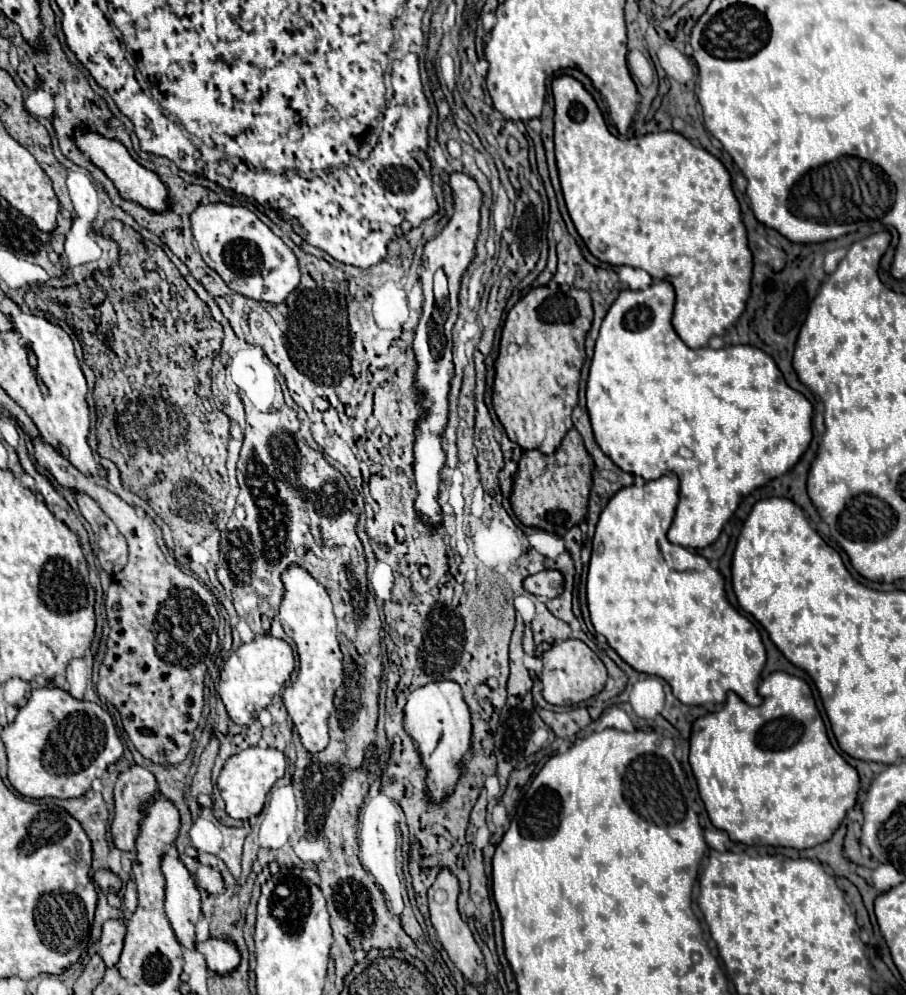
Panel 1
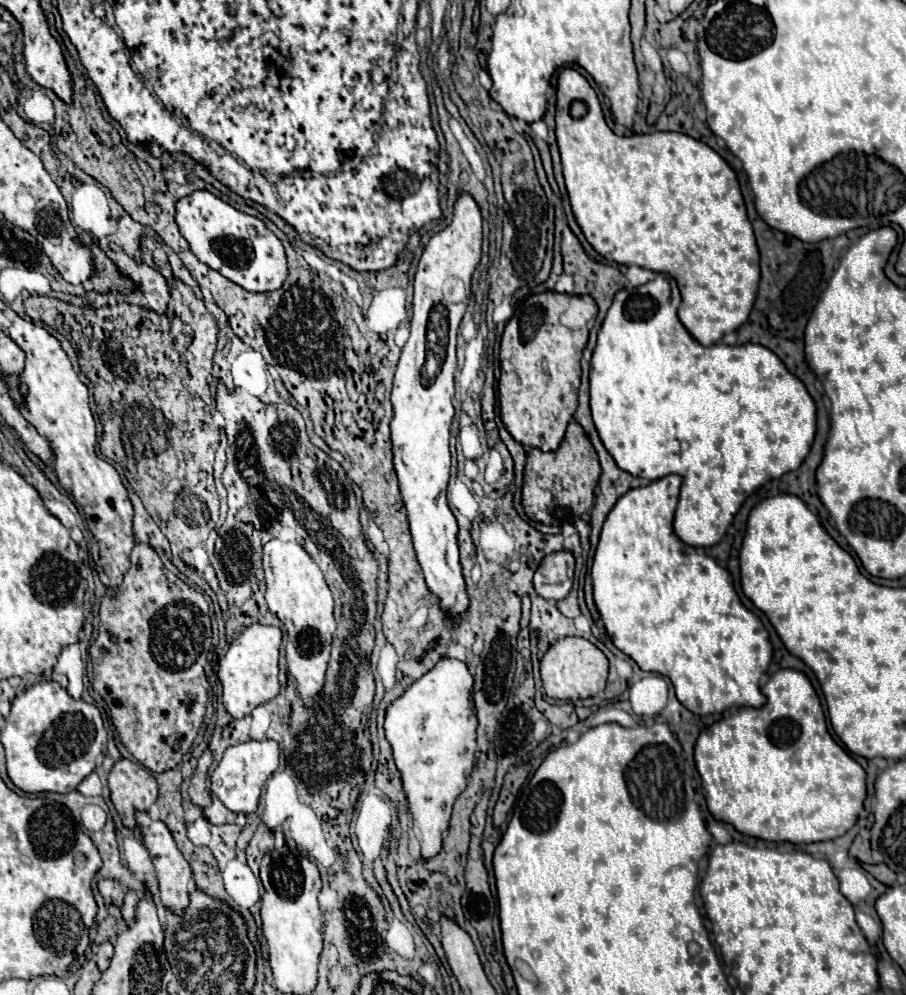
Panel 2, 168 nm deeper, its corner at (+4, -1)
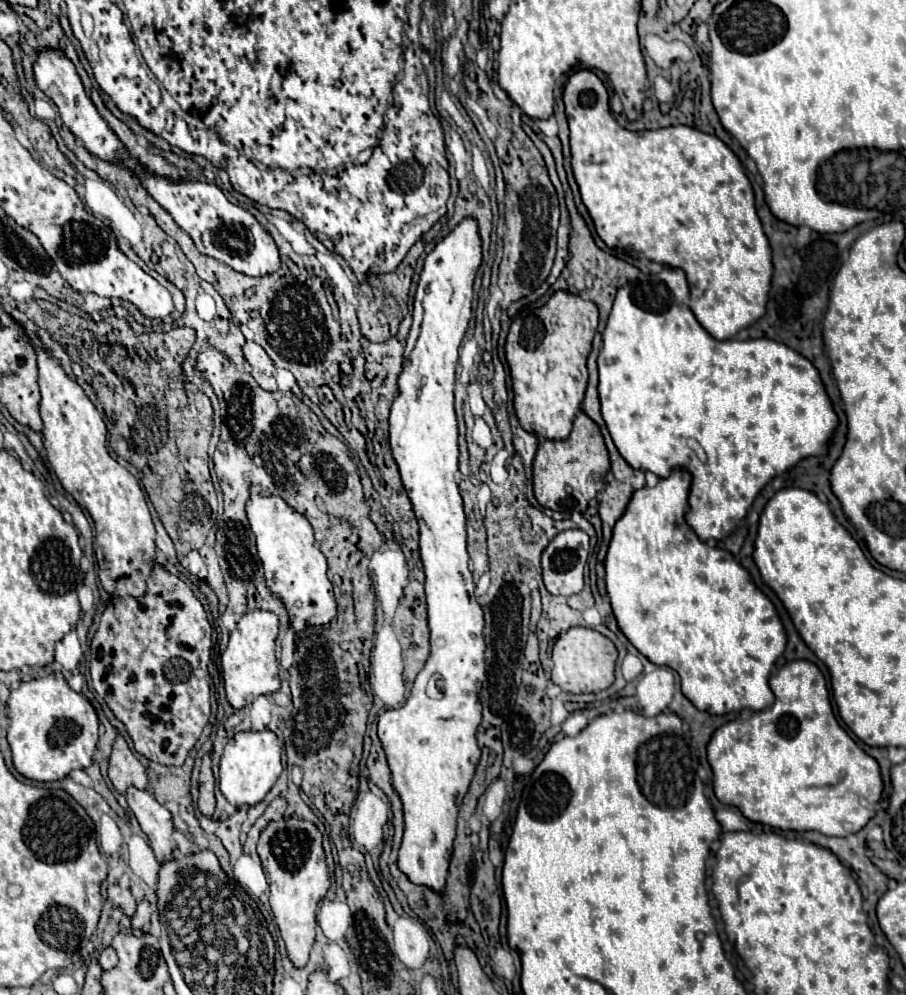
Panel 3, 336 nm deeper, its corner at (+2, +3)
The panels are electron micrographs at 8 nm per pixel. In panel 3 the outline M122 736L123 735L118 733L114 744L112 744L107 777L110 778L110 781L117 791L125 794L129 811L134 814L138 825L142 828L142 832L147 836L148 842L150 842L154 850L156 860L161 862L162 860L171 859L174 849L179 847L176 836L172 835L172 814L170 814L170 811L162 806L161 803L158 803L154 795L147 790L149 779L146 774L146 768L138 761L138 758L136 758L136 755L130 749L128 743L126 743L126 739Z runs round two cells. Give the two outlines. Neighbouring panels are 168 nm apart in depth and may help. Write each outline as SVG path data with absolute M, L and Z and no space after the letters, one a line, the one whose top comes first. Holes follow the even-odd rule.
M118 733L112 744L107 777L122 794L126 793L127 787L147 789L149 779L146 768L138 761L122 736Z
M127 787L125 799L129 811L134 814L142 832L154 850L156 860L171 859L174 849L179 847L176 836L172 835L173 819L170 811L158 803L147 789Z

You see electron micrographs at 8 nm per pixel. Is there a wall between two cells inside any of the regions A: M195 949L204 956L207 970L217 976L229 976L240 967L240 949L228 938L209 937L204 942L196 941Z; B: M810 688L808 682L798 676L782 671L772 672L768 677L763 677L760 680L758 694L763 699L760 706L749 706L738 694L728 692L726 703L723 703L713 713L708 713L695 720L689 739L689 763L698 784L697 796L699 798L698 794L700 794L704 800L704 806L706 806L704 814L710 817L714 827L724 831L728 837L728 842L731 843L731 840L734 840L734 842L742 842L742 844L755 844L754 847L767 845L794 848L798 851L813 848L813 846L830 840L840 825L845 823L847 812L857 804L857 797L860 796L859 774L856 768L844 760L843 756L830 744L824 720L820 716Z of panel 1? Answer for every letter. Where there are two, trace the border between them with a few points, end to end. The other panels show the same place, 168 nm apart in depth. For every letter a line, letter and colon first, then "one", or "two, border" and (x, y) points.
A: one
B: one

